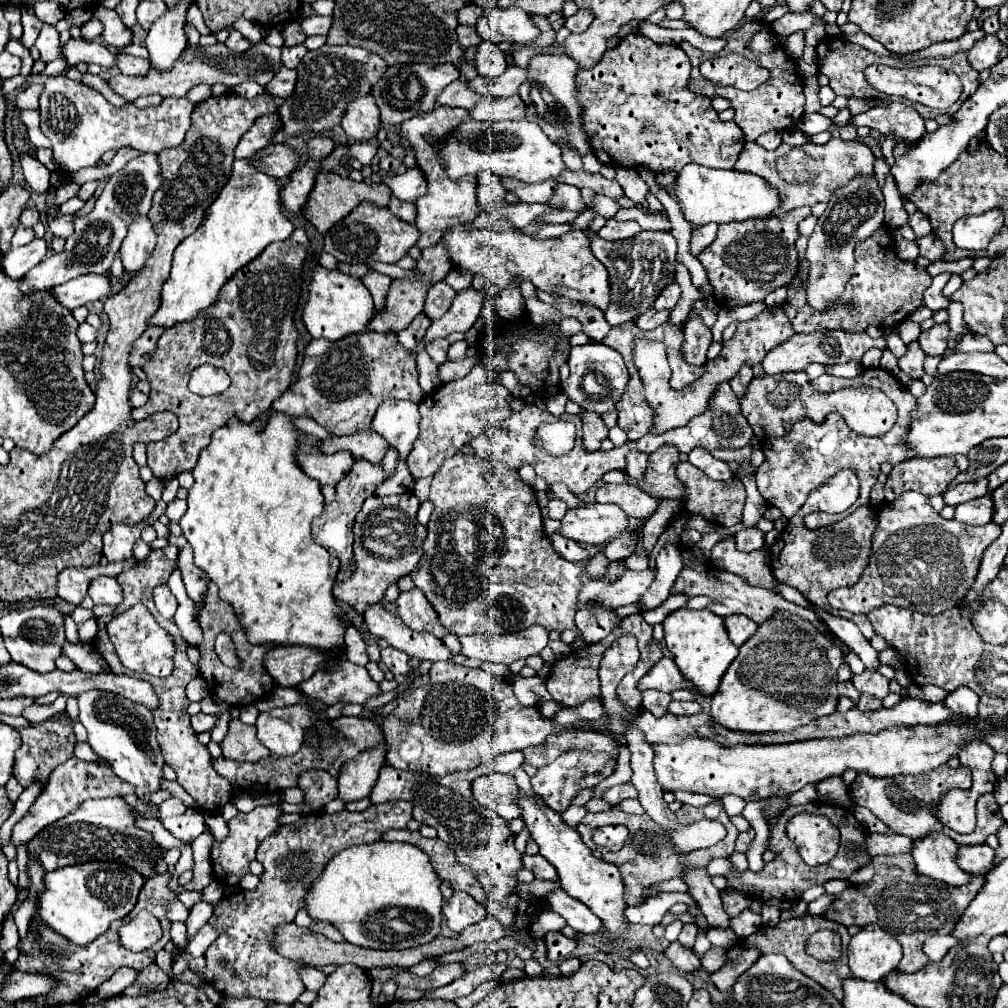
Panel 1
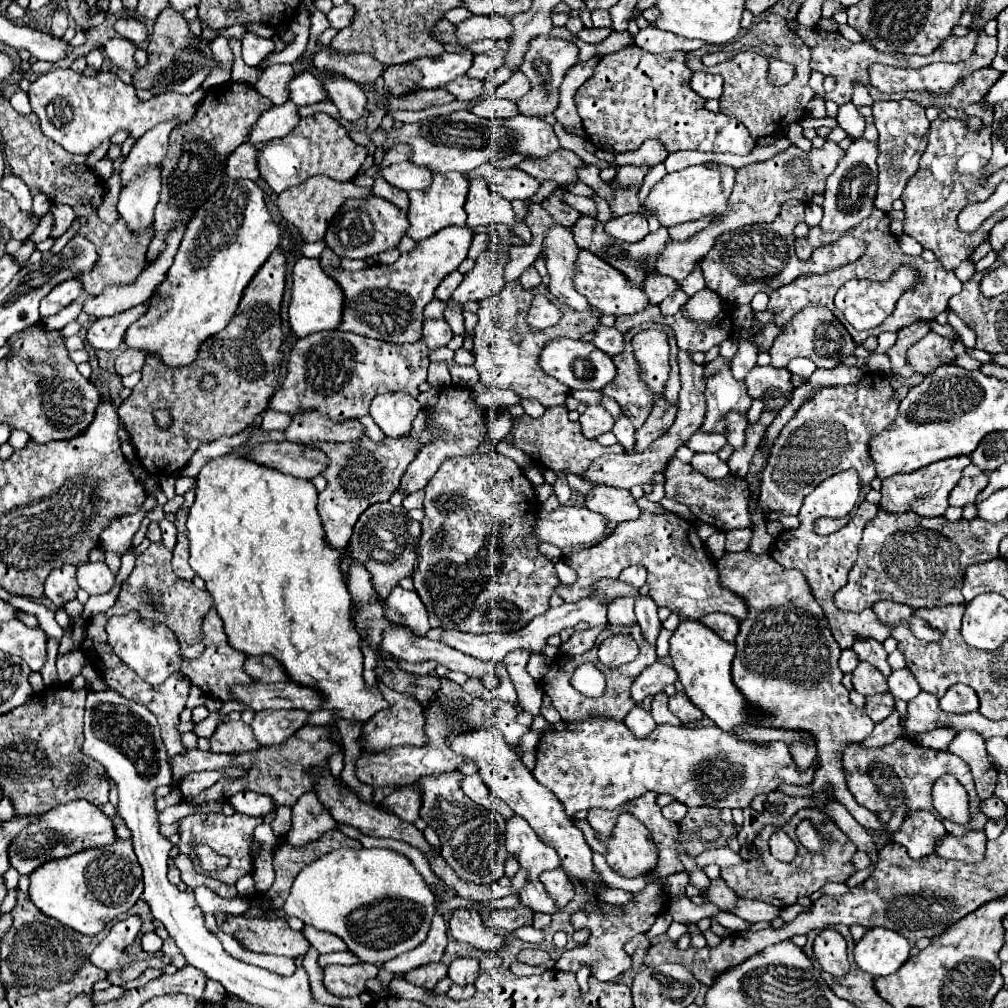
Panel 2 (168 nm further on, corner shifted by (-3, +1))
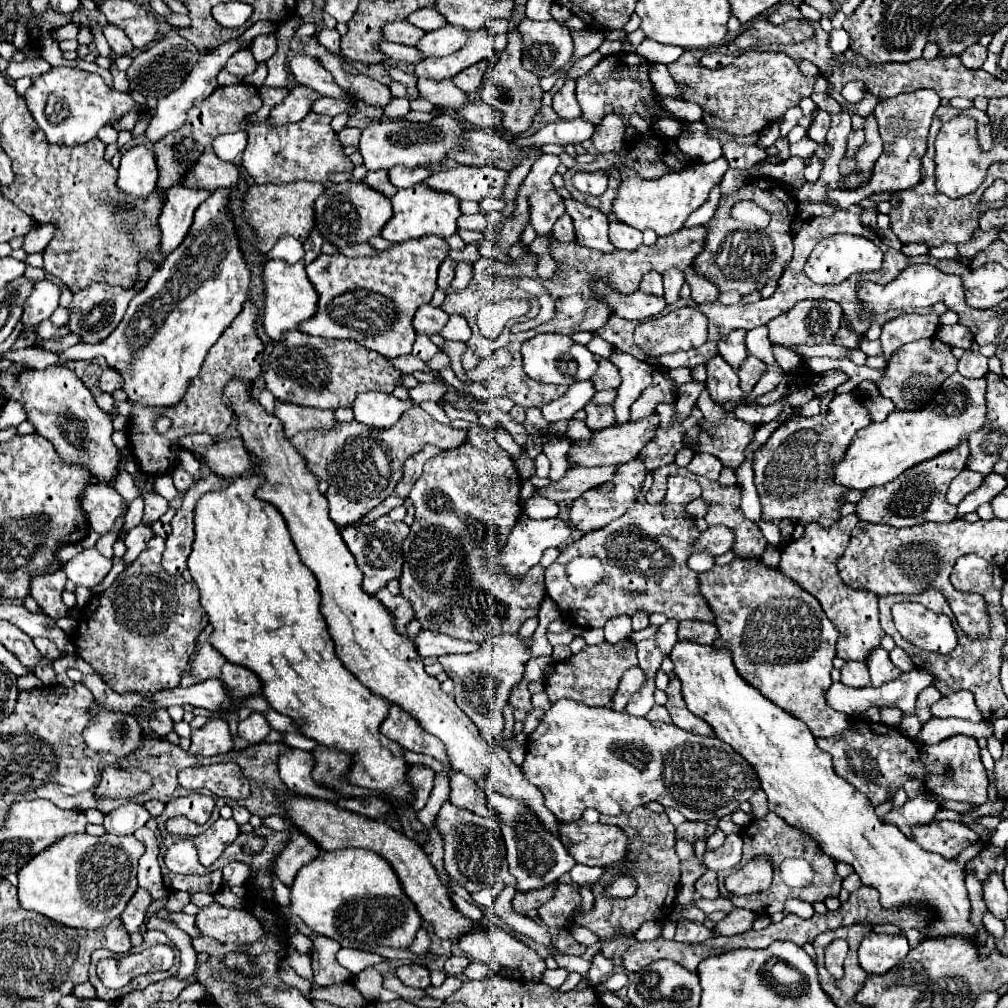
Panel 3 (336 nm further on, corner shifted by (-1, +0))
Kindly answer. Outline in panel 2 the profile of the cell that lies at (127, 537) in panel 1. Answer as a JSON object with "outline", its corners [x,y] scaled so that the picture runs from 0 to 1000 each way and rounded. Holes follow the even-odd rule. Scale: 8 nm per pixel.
{"outline":[[[146,491],[142,501],[134,509],[126,509],[116,513],[112,519],[108,519],[98,533],[100,545],[102,547],[116,547],[116,549],[126,549],[130,545],[130,535],[136,529],[144,509],[156,501],[152,491]]]}

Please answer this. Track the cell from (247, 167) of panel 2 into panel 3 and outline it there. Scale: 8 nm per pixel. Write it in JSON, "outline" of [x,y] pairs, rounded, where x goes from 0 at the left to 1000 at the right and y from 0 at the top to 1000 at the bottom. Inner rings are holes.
{"outline":[[[211,147],[203,149],[197,161],[184,177],[184,185],[188,187],[201,187],[201,188],[215,188],[219,185],[235,185],[237,169],[231,161],[219,159]]]}

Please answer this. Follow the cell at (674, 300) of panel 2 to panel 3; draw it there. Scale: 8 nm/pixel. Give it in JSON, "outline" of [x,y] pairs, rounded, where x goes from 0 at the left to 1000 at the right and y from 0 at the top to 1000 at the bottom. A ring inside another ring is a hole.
{"outline":[[[662,268],[658,272],[658,282],[660,282],[660,300],[670,302],[674,298],[674,288],[680,282],[680,274],[674,268]]]}

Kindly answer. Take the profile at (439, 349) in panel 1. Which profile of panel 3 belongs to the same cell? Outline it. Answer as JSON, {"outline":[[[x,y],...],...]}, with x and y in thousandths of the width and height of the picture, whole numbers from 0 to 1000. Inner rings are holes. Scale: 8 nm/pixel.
{"outline":[[[422,302],[414,308],[412,315],[410,315],[410,325],[416,329],[416,331],[438,331],[439,323],[443,321],[445,313],[443,310],[439,310],[438,306],[430,306],[428,302]]]}

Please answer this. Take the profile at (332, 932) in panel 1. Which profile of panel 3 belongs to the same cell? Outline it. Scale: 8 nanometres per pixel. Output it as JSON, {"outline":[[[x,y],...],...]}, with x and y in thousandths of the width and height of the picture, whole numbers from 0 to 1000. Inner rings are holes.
{"outline":[[[307,921],[301,927],[311,935],[309,956],[311,956],[313,974],[316,978],[326,978],[326,976],[334,976],[334,974],[348,972],[348,964],[342,962],[342,960],[338,960],[336,954],[332,952],[334,942],[338,940],[336,935],[332,935],[332,933],[324,931],[324,929],[316,929],[316,927],[309,925]]]}

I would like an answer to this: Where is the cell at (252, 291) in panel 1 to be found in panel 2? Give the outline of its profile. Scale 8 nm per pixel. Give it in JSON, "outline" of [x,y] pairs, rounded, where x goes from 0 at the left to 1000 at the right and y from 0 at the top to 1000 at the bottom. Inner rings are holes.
{"outline":[[[271,249],[243,287],[229,322],[199,342],[199,350],[191,362],[156,374],[160,362],[144,358],[140,366],[142,374],[132,384],[128,396],[120,400],[118,414],[134,441],[140,463],[148,471],[170,471],[182,465],[199,439],[243,428],[251,416],[265,406],[267,394],[275,386],[281,358],[277,313],[281,285],[283,253],[281,249]],[[203,372],[213,372],[213,386],[199,386],[199,376]],[[158,404],[168,406],[172,412],[172,422],[164,428],[152,418],[152,408]]]}

